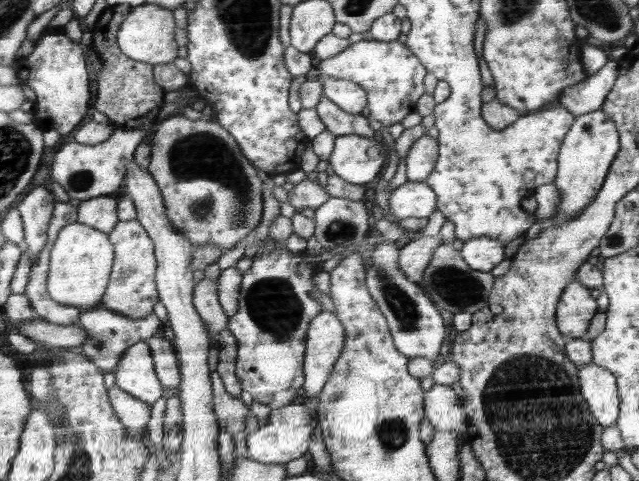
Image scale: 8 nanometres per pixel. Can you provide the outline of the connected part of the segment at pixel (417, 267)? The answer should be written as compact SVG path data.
M439 234L435 237L422 236L419 239L410 240L400 249L400 259L397 260L397 265L401 273L405 273L409 281L419 283L424 277L425 268L428 267L433 252L437 251L437 246L441 243L444 242Z

